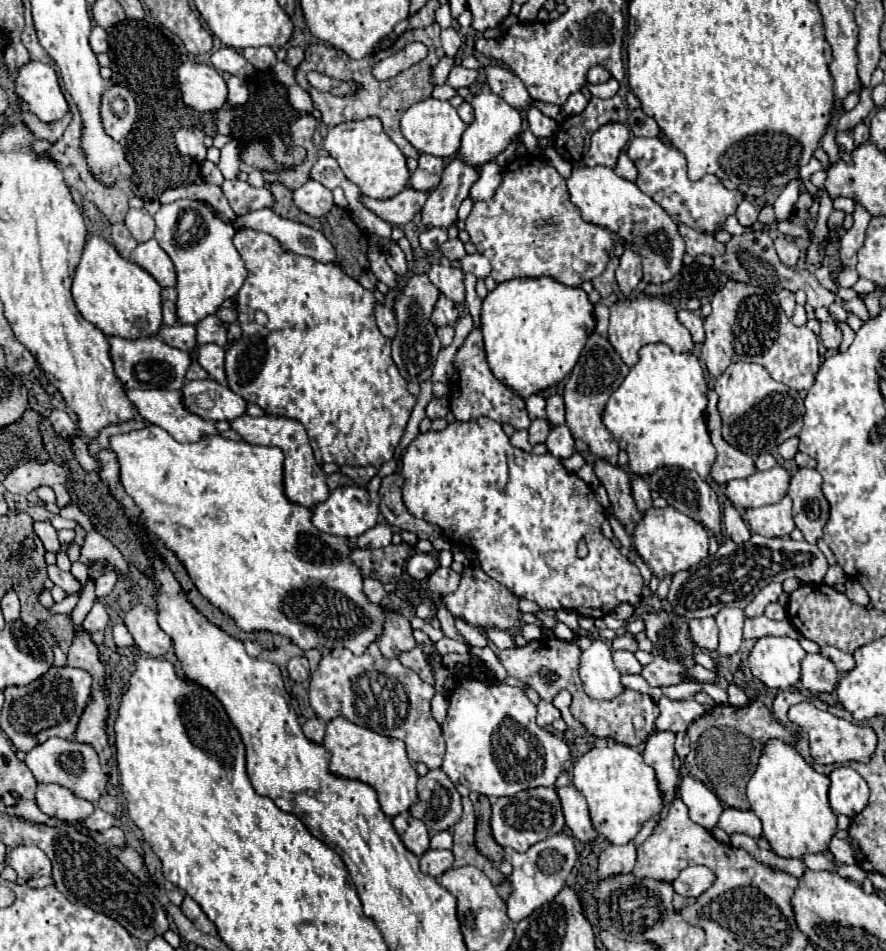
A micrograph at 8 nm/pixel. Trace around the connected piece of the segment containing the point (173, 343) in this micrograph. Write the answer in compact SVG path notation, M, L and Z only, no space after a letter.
M174 325L174 327L162 327L160 337L170 347L178 347L182 351L194 351L196 349L196 329L194 325Z

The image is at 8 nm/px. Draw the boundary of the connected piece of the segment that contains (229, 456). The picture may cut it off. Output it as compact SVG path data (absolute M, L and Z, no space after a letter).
M150 425L150 427L140 429L140 431L130 431L126 435L112 437L110 439L110 449L118 455L118 461L120 461L120 481L124 485L126 493L142 509L142 515L144 515L148 531L154 533L160 541L164 541L164 545L168 549L172 549L176 553L176 557L186 567L186 571L192 577L192 581L198 587L198 591L214 607L218 607L222 613L226 613L228 617L232 617L234 623L240 629L244 629L248 633L254 633L254 631L278 633L282 637L288 637L302 651L316 649L316 647L328 647L328 649L346 647L354 655L362 655L370 643L376 643L380 639L380 635L384 631L384 619L386 619L386 615L390 611L382 609L382 607L378 607L378 605L374 605L374 603L370 603L366 599L364 587L362 587L364 577L362 577L358 565L350 559L350 553L352 553L350 539L328 535L328 533L324 533L320 537L320 531L310 521L312 519L312 511L308 507L302 507L302 505L296 505L296 503L288 501L288 497L284 493L284 453L282 453L282 449L278 449L278 447L250 445L246 441L230 441L230 439L220 437L220 435L204 437L198 443L178 443L174 437L170 437L170 433L166 433L162 427L156 427L156 425Z

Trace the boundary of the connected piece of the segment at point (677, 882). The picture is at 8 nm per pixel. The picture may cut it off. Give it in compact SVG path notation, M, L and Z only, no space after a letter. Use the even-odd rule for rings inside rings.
M694 865L694 867L686 867L674 881L672 887L678 895L684 897L700 897L706 887L710 887L710 883L714 883L714 873L708 867L702 865Z

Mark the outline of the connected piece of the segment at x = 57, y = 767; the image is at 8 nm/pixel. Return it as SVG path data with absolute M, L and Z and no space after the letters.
M50 737L44 743L38 743L26 753L24 759L26 767L32 771L38 783L58 783L72 791L80 799L88 799L96 803L104 793L106 793L106 775L100 769L98 753L94 751L92 745L88 743L78 743L78 741L68 741L60 737Z

